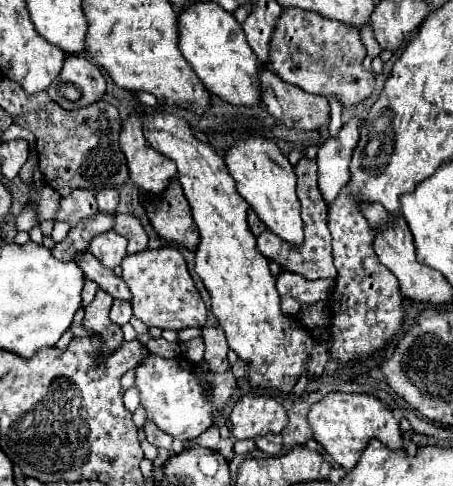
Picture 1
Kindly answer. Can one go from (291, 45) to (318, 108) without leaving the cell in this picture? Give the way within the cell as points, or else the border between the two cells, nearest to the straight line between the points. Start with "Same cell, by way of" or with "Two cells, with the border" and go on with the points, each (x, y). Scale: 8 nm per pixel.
Two cells, with the border (267, 66), (274, 70), (275, 74), (278, 74), (285, 82), (299, 86), (305, 92), (327, 97)

